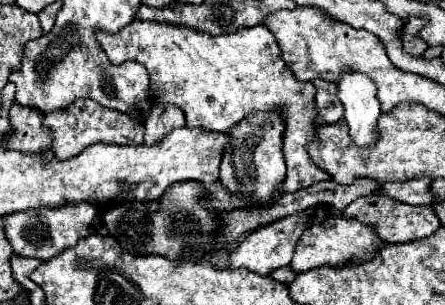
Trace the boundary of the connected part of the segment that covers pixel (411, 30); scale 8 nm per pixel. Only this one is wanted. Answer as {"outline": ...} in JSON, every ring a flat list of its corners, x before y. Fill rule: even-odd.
{"outline":[[410,20,408,28,404,30,404,36,402,36,402,48,404,48,404,52,408,52,414,58,420,58,424,54,424,50,428,48,428,44,424,44,424,40,420,40,416,36,416,32,420,30,420,26,424,26,422,20]]}

